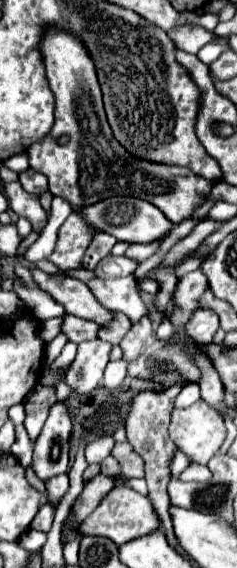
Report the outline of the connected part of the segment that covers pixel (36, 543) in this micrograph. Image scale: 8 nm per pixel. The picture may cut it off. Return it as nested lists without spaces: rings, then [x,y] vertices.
[[[28,529],[28,531],[18,539],[18,543],[20,543],[20,547],[24,547],[26,551],[36,551],[36,549],[40,549],[40,547],[46,543],[46,533]]]

